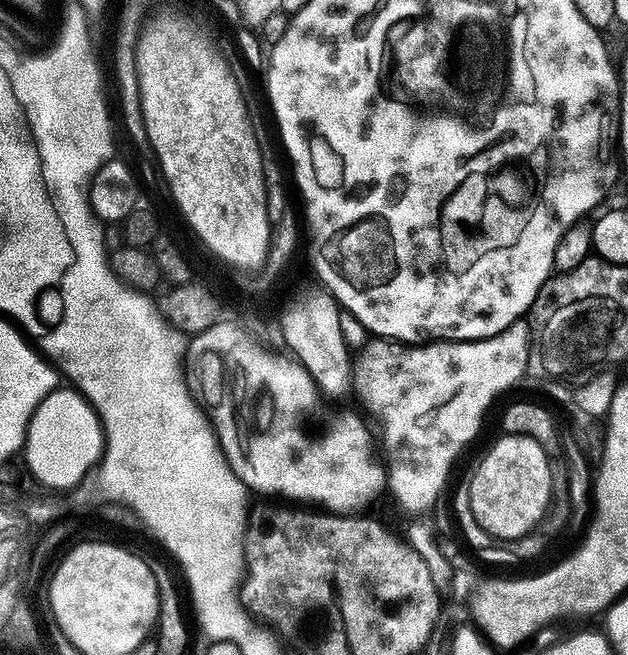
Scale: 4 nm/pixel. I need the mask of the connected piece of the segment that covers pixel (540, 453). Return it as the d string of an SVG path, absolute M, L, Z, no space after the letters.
M519 434L501 435L501 440L484 456L484 461L469 479L470 508L483 530L500 542L518 539L531 533L536 523L545 519L552 499L552 475L546 454L537 440Z

